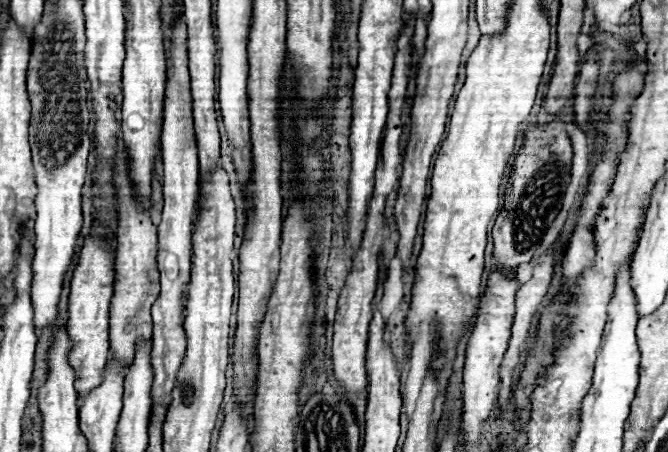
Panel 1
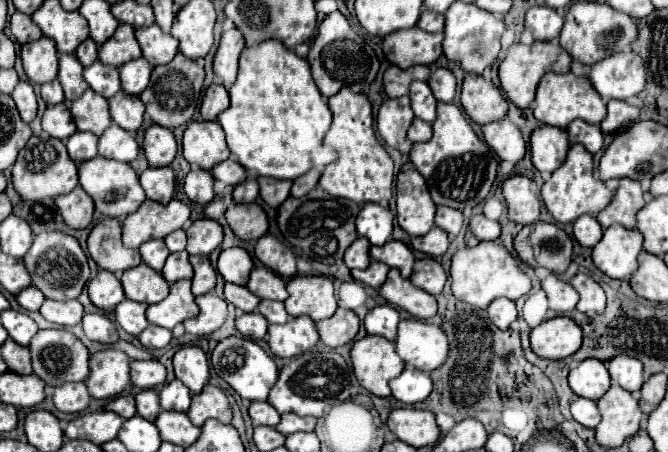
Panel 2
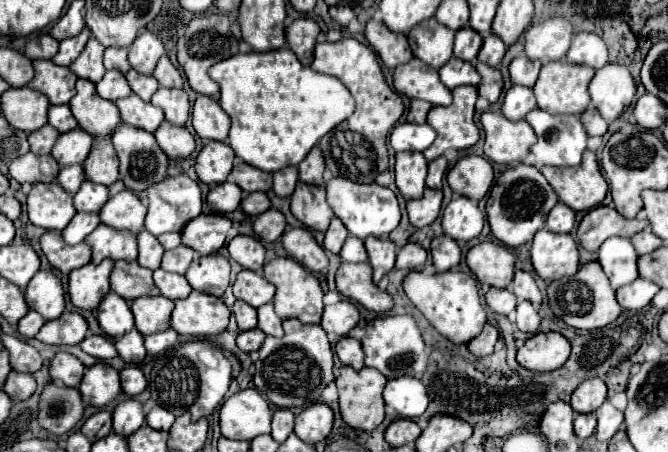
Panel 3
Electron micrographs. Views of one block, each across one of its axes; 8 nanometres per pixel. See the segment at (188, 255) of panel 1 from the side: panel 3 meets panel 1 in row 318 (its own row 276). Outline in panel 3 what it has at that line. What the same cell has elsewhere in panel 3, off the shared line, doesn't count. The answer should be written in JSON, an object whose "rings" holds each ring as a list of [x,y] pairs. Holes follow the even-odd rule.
{"rings":[[[158,268],[154,272],[154,284],[158,286],[160,294],[170,298],[170,300],[186,298],[192,292],[192,286],[188,284],[188,280],[182,274],[172,274],[172,272],[166,272],[162,268]]]}

